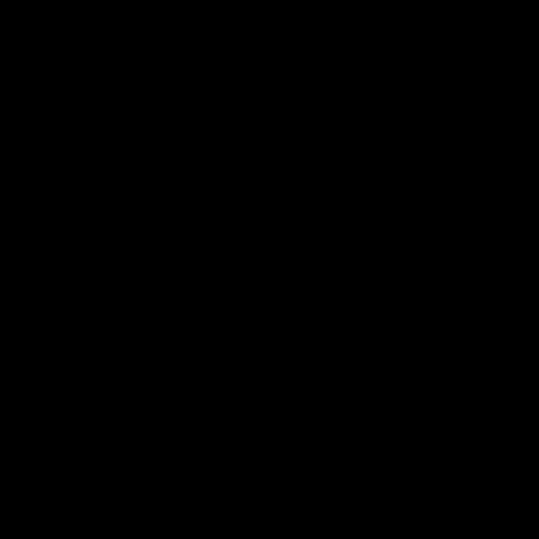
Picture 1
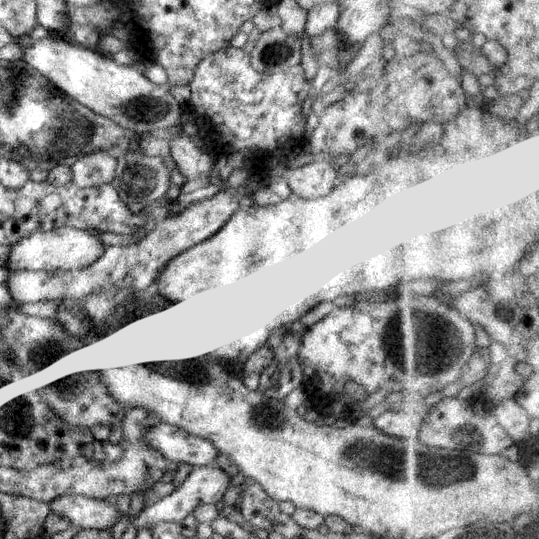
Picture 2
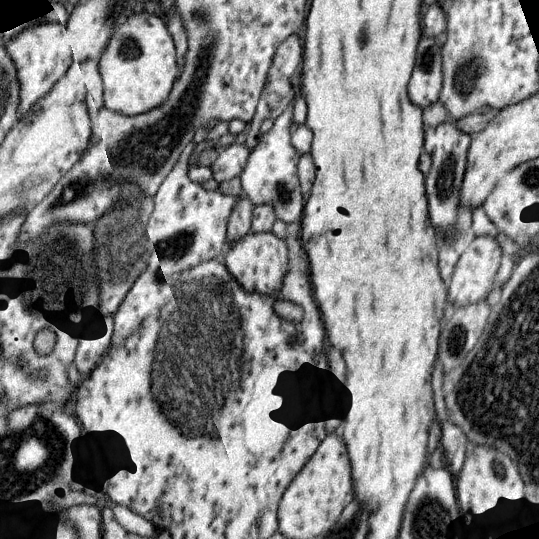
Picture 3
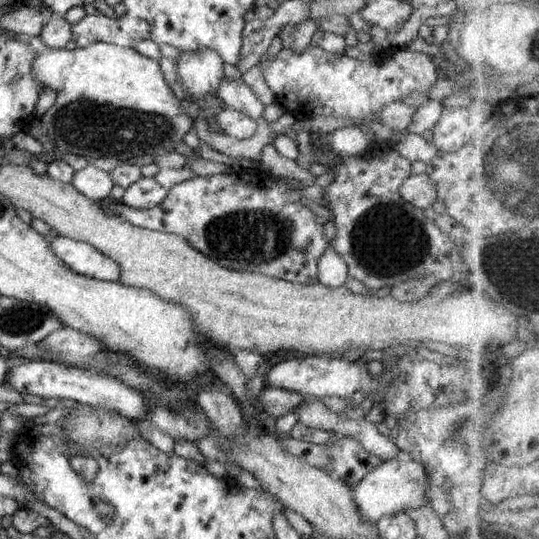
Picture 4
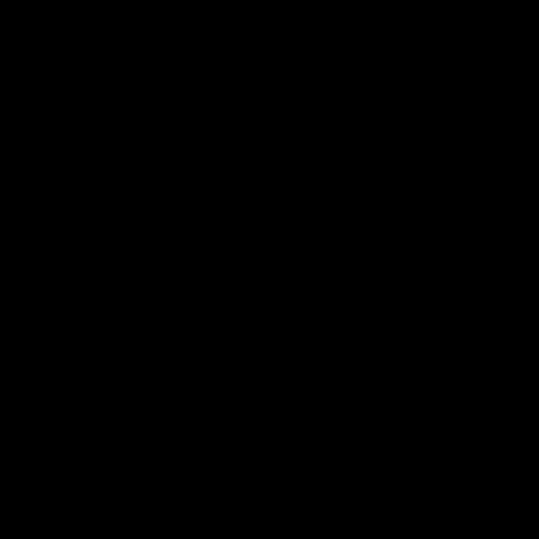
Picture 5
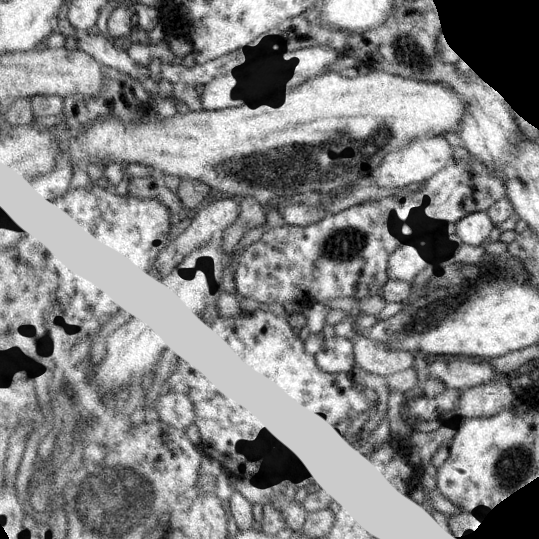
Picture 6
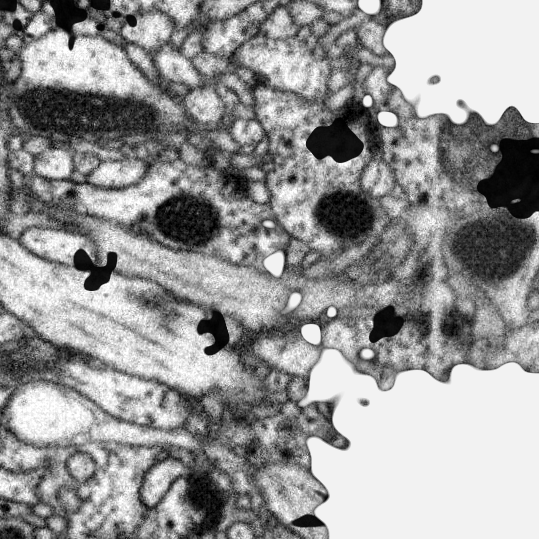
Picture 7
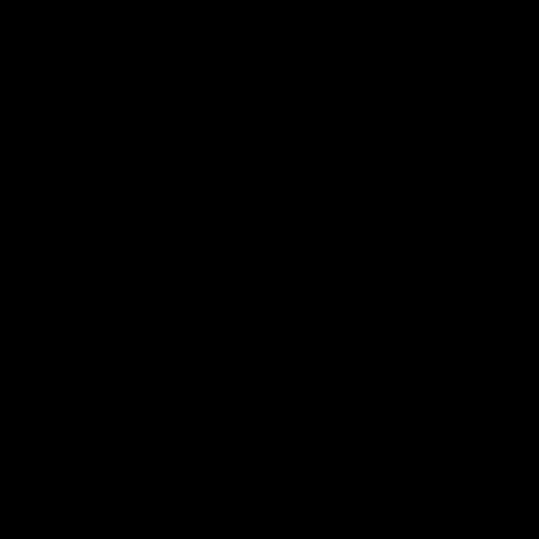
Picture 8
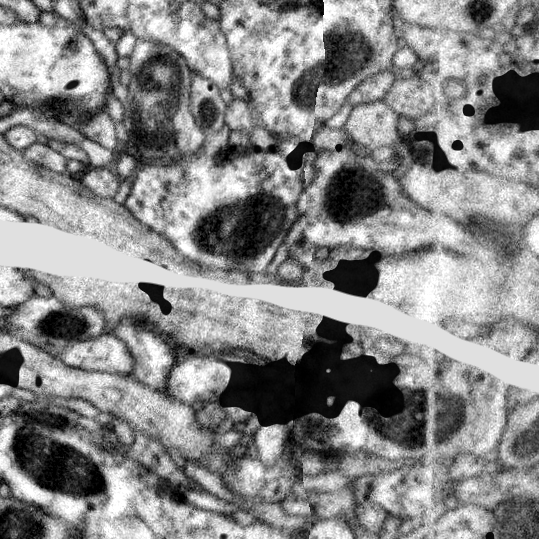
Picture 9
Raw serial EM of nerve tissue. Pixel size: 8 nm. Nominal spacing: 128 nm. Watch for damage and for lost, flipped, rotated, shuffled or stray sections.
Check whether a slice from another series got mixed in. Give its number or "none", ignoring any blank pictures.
3

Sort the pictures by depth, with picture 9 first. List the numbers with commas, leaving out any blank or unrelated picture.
9, 4, 7, 6, 2

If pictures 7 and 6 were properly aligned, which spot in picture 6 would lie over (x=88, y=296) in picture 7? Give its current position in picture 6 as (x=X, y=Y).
(x=381, y=131)

